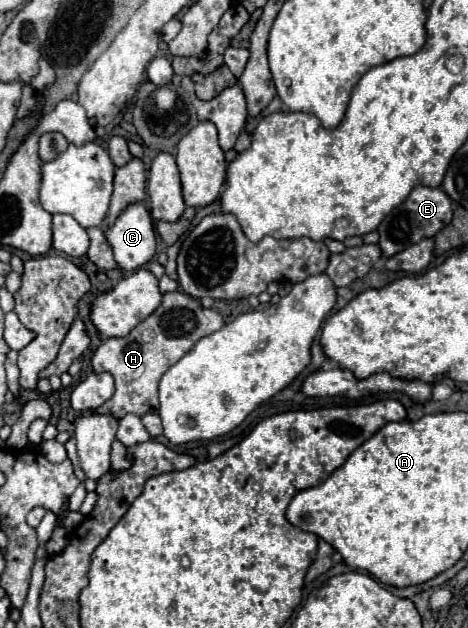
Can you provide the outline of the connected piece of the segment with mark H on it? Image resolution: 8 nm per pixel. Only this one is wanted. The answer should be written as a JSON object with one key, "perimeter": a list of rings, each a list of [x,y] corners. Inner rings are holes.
{"perimeter":[[[168,292],[162,298],[162,304],[156,312],[140,322],[126,338],[108,338],[104,340],[92,356],[92,368],[96,374],[108,372],[114,376],[116,392],[110,402],[104,402],[94,410],[94,414],[112,414],[122,418],[126,414],[144,416],[148,412],[158,412],[158,382],[162,374],[190,352],[198,338],[212,334],[224,326],[222,316],[212,308],[202,308],[200,300],[190,298],[186,292]]]}

